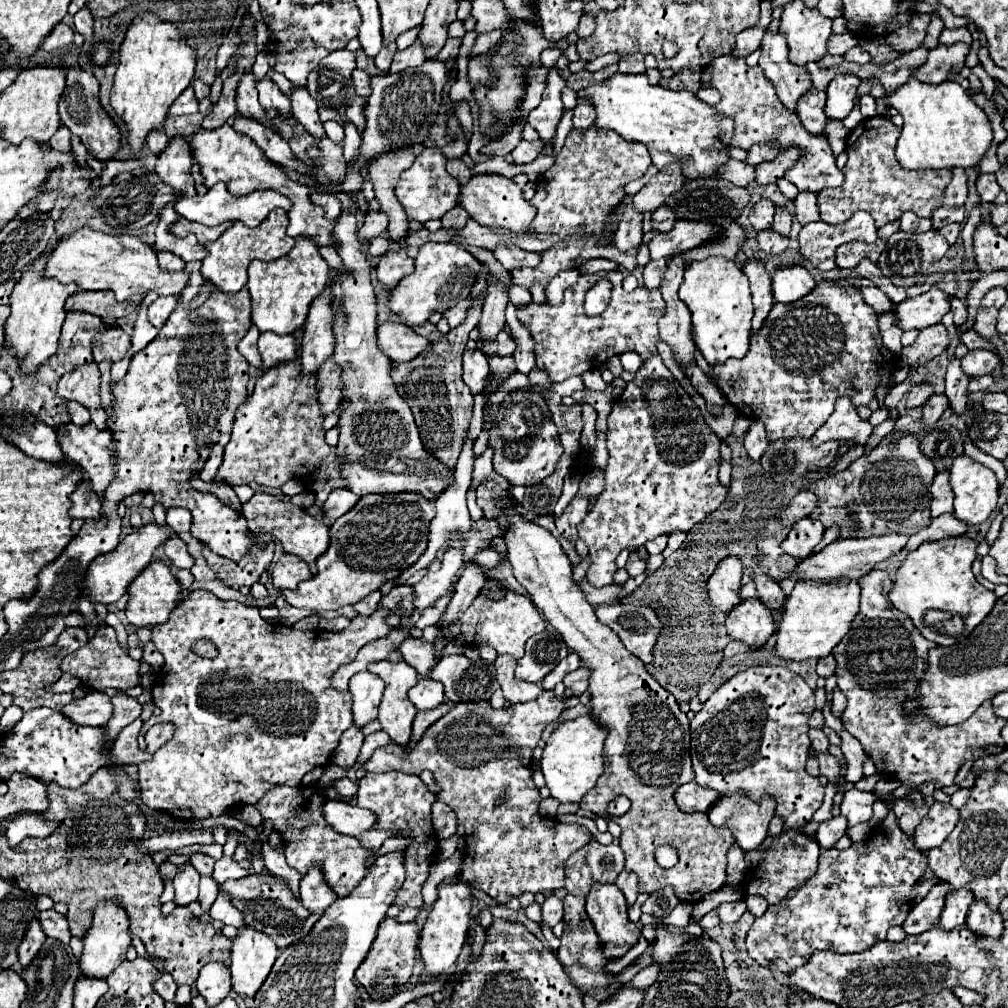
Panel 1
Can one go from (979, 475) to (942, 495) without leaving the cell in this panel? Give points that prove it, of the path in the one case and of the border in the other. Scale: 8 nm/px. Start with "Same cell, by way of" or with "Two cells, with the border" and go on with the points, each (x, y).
Two cells, with the border (949, 471), (949, 483), (952, 492), (954, 493), (954, 515)

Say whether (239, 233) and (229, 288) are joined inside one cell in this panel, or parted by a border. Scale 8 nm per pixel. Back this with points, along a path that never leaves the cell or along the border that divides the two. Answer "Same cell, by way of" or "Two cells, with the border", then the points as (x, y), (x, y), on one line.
Same cell, by way of (231, 252), (234, 270)

